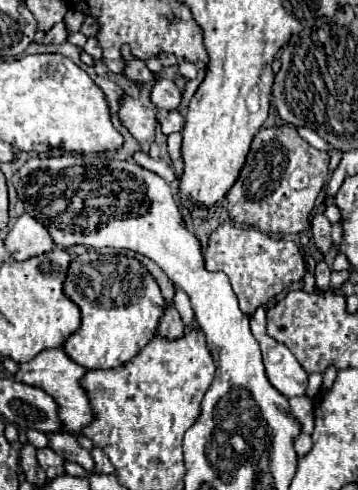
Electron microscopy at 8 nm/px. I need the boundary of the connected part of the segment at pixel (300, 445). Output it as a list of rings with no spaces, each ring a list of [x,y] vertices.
[[[302,433],[296,441],[294,441],[294,449],[296,449],[296,453],[298,453],[298,457],[304,457],[310,449],[312,449],[312,439],[310,439],[310,435],[306,435],[306,433]]]

